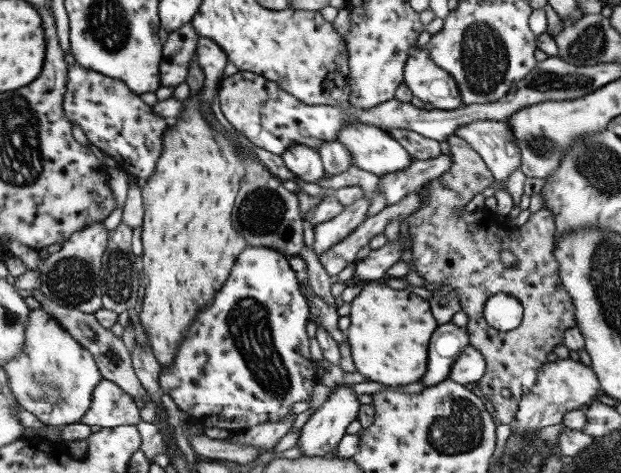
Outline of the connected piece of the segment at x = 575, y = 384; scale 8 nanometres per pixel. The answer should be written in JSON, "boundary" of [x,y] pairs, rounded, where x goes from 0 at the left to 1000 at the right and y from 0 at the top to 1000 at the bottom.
{"boundary":[[[921,757],[881,763],[863,782],[863,812],[857,814],[853,827],[844,831],[836,848],[824,913],[849,918],[879,901],[900,896],[911,873],[924,865],[942,865],[960,848],[966,831],[966,810],[950,774]]]}

